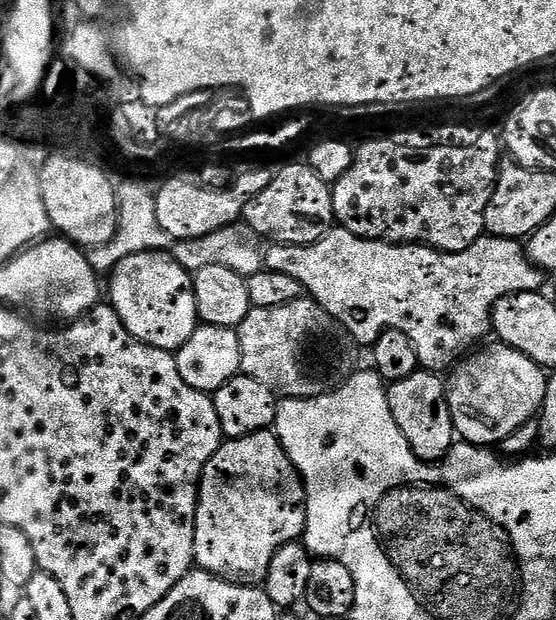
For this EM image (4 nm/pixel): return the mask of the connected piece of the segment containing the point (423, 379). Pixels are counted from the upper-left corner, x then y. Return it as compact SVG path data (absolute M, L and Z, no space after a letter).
M421 369L406 377L406 381L391 384L388 387L388 404L398 429L402 429L406 441L419 459L433 464L443 460L452 450L458 436L448 408L448 389L439 374Z

